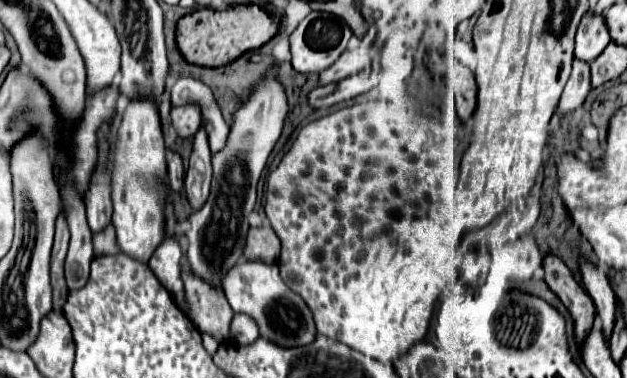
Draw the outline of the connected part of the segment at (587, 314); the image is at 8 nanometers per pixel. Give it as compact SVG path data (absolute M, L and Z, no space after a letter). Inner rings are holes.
M545 255L543 271L545 271L545 283L549 285L549 289L571 311L571 317L575 321L577 343L583 343L587 331L595 321L595 305L591 297L583 291L583 287L575 281L569 267L557 255Z

